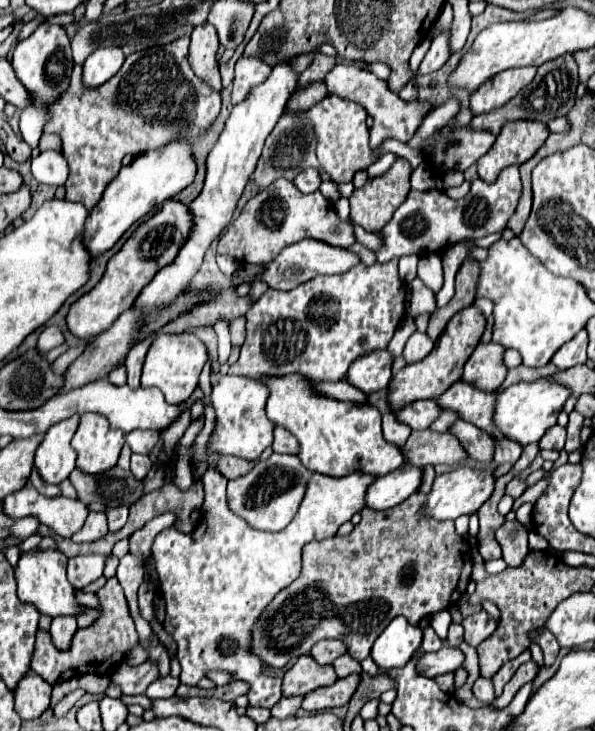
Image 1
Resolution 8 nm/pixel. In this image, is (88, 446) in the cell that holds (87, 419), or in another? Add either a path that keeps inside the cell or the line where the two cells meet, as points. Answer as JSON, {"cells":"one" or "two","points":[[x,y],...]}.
{"cells":"one","points":[[87,433]]}

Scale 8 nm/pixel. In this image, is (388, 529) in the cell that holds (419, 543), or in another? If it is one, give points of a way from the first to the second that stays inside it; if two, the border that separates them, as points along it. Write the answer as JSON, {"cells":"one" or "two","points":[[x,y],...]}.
{"cells":"one","points":[[401,540]]}

